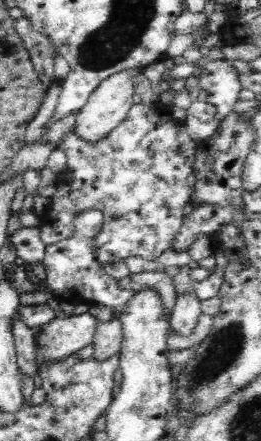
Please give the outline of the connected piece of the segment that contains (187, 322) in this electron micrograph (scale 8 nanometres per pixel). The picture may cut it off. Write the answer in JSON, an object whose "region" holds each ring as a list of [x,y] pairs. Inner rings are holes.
{"region":[[[192,289],[176,295],[169,321],[173,333],[179,333],[179,336],[192,335],[191,331],[195,329],[195,323],[202,313],[201,302]]]}

